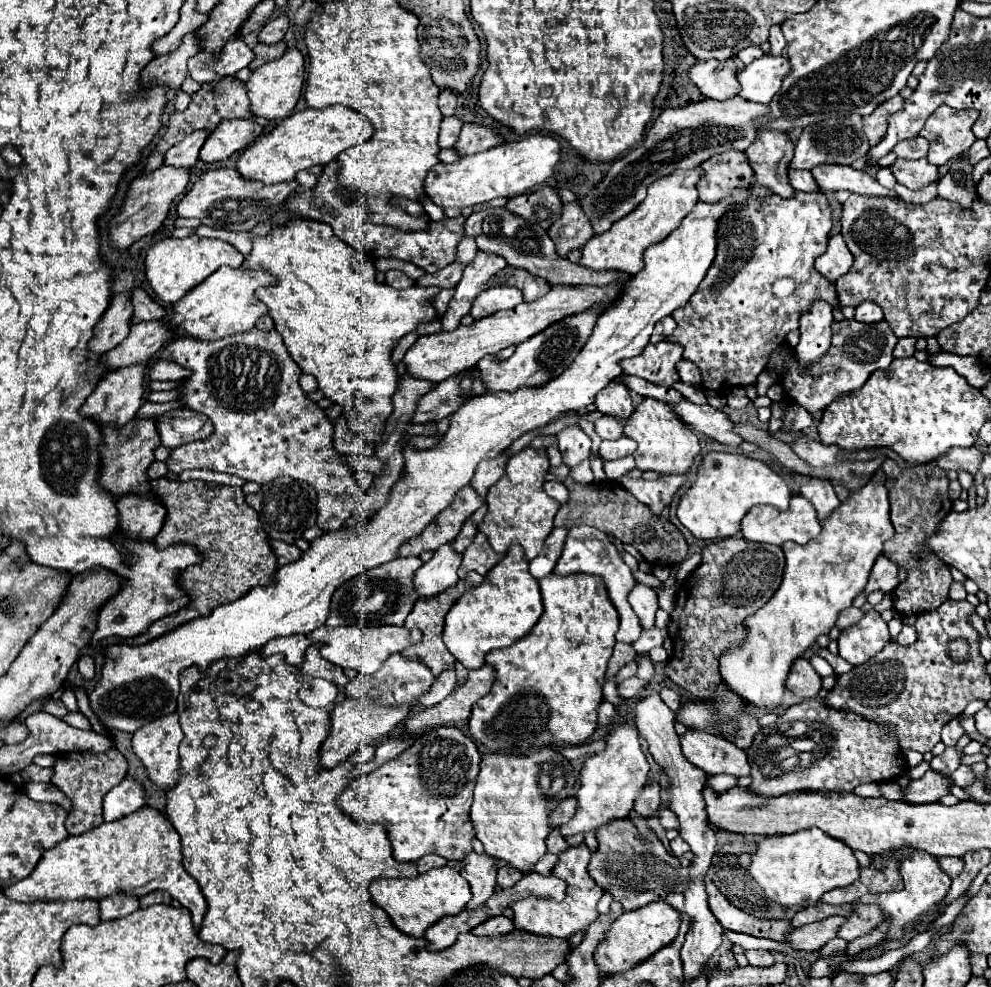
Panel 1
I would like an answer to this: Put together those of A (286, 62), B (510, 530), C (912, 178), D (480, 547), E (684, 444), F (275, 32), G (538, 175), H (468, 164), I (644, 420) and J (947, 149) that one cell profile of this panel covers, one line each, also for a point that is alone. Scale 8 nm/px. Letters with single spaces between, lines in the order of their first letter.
A
B
C
D
E I
F
G H
J

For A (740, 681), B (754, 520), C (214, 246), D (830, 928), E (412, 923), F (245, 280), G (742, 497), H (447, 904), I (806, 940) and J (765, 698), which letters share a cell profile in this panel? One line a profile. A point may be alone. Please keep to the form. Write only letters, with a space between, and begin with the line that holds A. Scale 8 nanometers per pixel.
A J
B
C
D I
E H
F
G

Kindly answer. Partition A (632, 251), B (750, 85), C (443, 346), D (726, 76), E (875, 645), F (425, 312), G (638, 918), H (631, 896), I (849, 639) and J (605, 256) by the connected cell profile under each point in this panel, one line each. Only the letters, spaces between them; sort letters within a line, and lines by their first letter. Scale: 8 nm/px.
A J
B
C
D
E I
F
G
H

